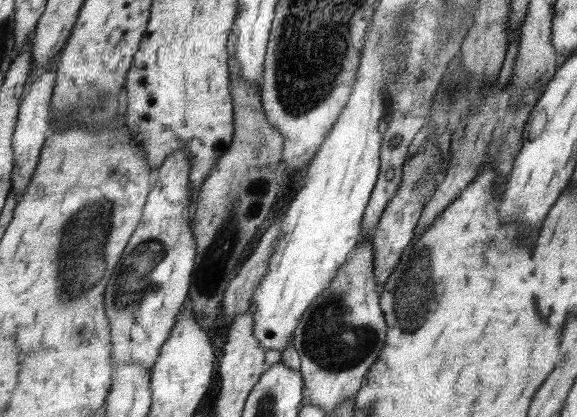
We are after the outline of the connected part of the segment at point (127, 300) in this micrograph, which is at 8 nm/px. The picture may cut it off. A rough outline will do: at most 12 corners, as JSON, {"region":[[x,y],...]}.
{"region":[[171,153],[108,285],[116,365],[151,371],[190,296],[192,165]]}

